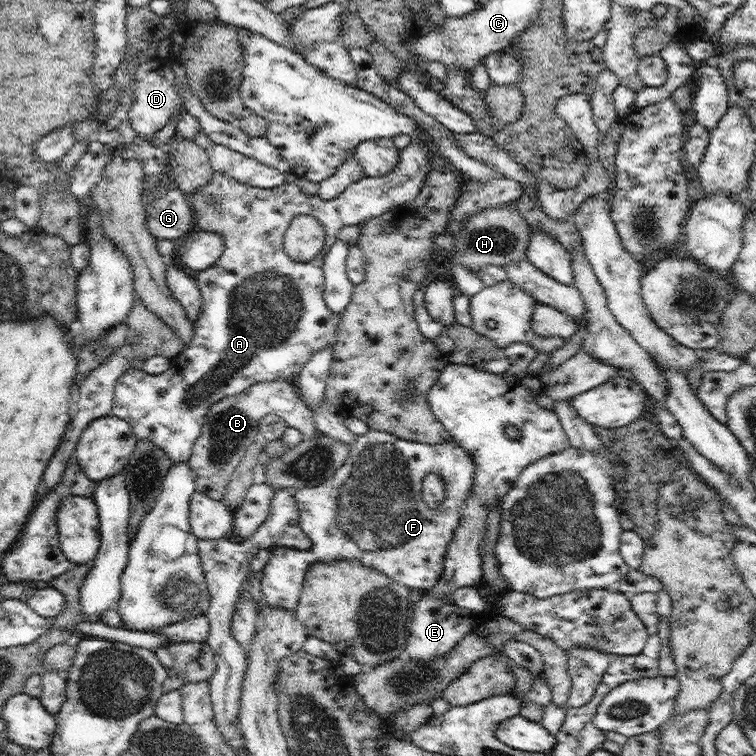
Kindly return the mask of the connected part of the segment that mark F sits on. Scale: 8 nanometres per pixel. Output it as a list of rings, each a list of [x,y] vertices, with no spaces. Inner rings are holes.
[[[368,429],[364,435],[355,439],[346,462],[336,470],[327,484],[292,491],[300,512],[300,528],[309,538],[311,548],[300,550],[284,545],[273,546],[270,558],[262,569],[260,584],[262,598],[269,606],[293,612],[310,566],[314,562],[336,562],[344,558],[348,560],[356,558],[364,566],[384,572],[388,578],[408,588],[431,589],[441,577],[444,570],[444,556],[460,528],[462,508],[474,484],[474,472],[476,472],[474,459],[462,446],[452,440],[433,445],[407,441],[394,434]],[[432,471],[444,479],[446,487],[446,498],[442,506],[436,510],[428,508],[422,500],[422,481],[424,476]]]

